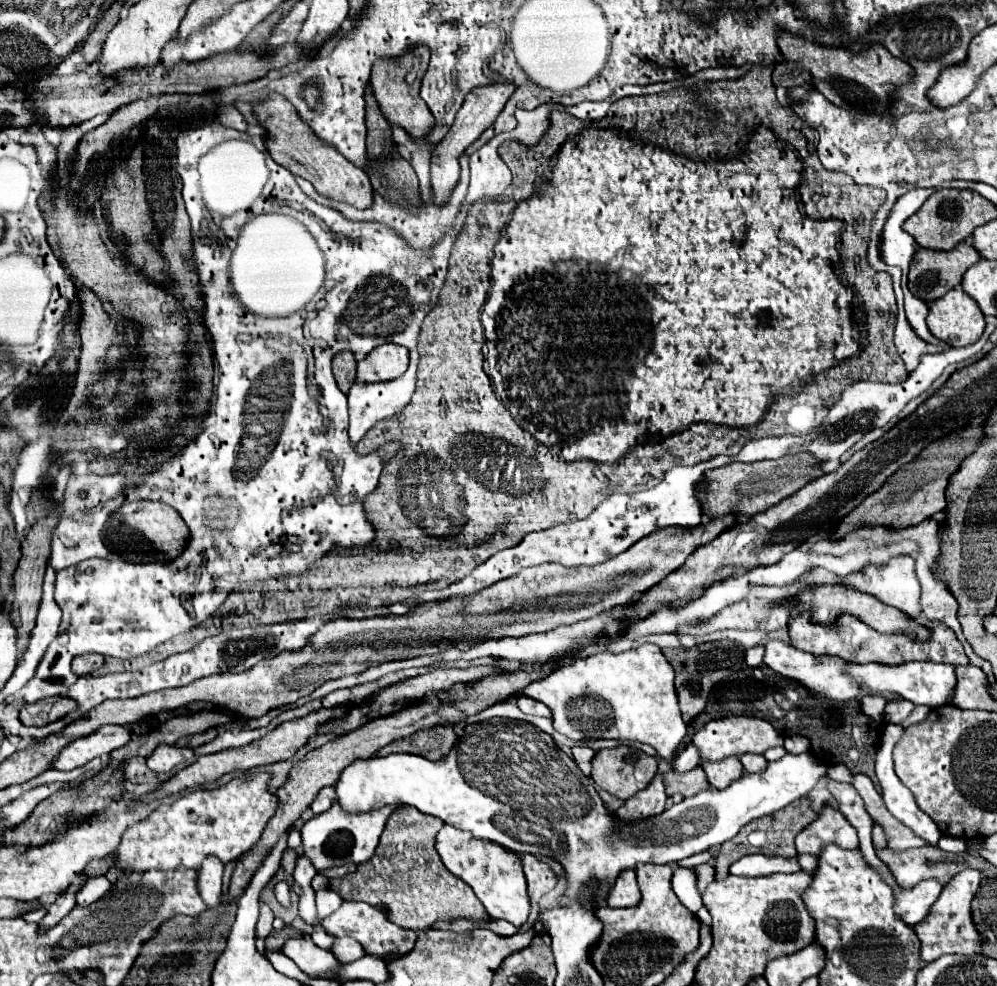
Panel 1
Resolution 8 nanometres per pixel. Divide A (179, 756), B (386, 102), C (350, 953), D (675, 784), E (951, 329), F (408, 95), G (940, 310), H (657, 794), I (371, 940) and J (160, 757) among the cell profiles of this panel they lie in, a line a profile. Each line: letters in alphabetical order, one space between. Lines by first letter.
A J
B F
C
D
E G
H
I

